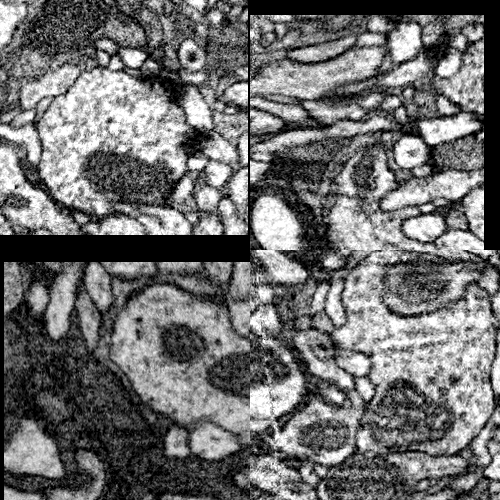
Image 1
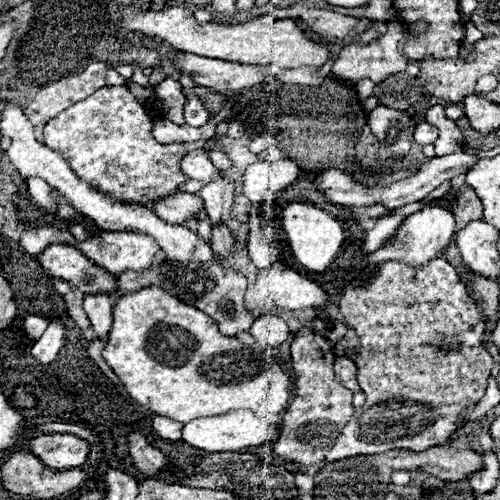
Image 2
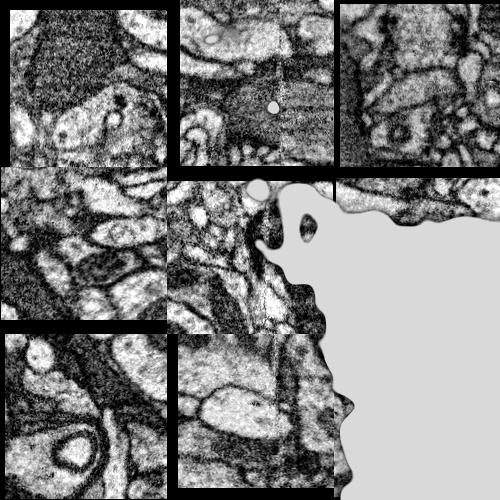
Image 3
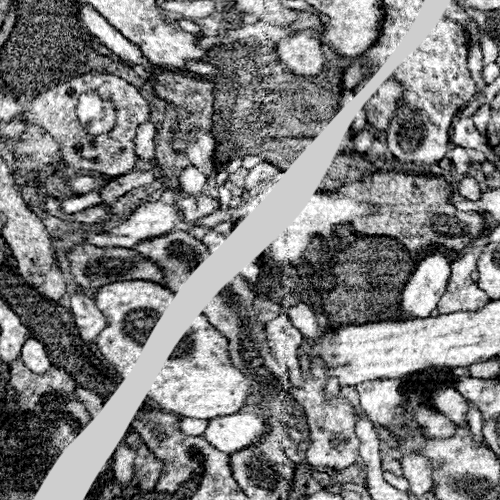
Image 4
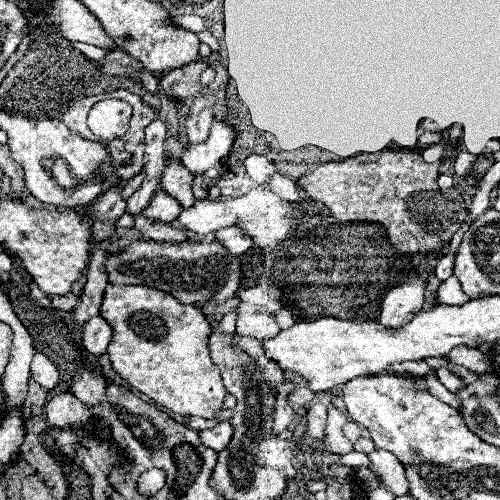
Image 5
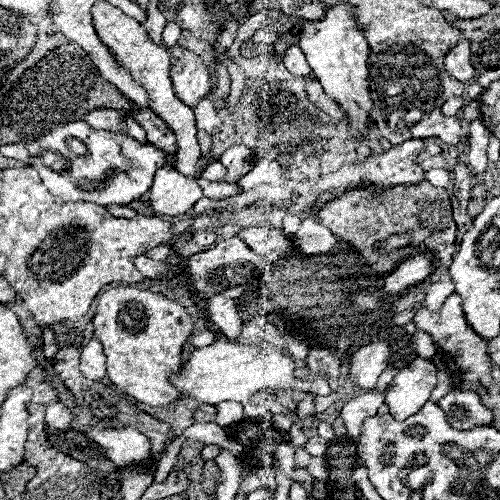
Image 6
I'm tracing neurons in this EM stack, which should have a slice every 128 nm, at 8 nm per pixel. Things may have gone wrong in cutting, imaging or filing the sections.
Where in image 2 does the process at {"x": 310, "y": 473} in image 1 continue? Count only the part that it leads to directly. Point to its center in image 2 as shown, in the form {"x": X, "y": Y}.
{"x": 307, "y": 484}

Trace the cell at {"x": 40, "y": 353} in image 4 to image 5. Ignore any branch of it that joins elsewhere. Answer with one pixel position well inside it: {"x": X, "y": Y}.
{"x": 44, "y": 372}

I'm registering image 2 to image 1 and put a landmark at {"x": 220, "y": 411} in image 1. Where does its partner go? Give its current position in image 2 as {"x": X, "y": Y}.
{"x": 212, "y": 403}

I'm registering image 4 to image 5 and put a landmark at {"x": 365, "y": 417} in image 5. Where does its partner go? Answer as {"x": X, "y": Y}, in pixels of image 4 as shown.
{"x": 380, "y": 425}

